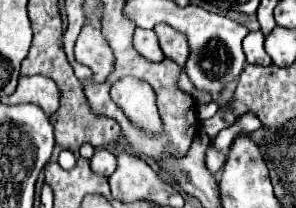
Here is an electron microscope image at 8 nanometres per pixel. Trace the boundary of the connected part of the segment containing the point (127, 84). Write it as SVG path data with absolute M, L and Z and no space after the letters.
M122 78L112 84L112 100L120 104L126 118L150 136L162 132L162 120L156 108L156 96L148 82L138 78Z

